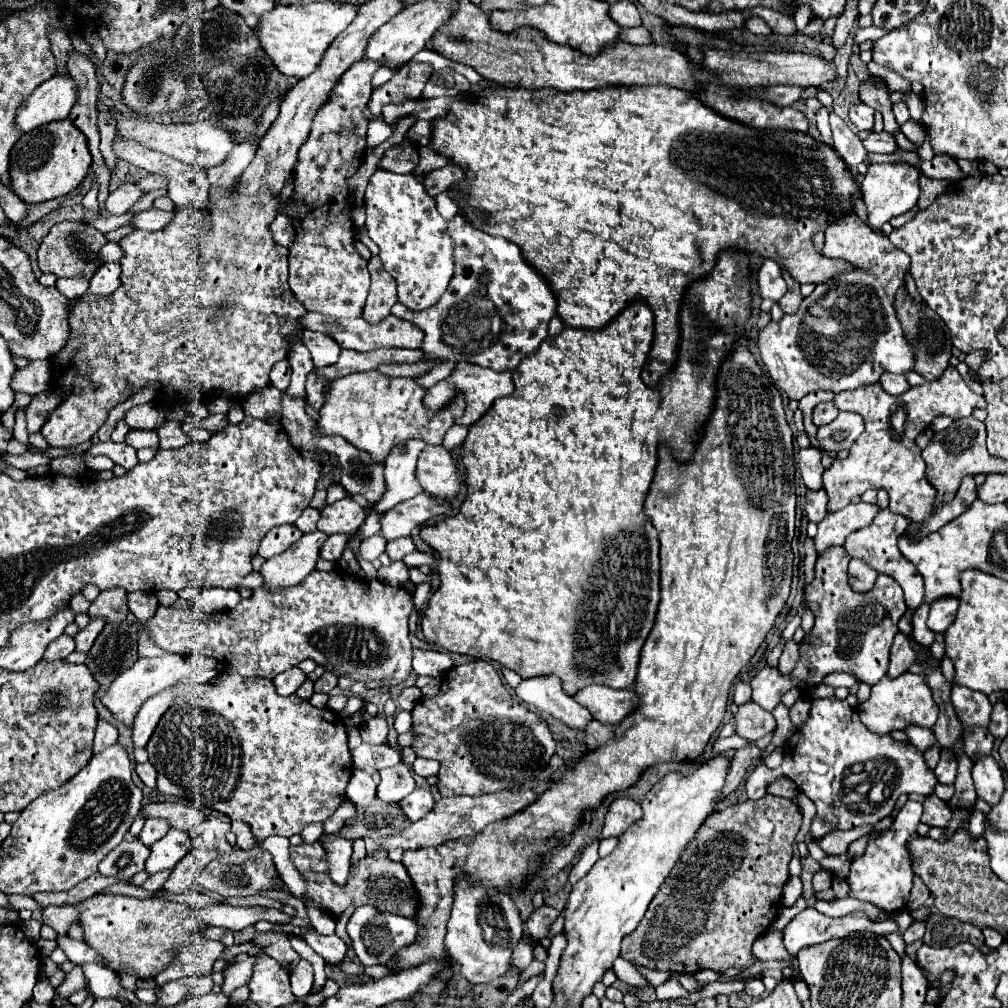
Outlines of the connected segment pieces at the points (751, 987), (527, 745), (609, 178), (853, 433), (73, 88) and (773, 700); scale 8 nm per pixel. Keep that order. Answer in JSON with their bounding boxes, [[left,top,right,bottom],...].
[[745,978,765,998],[411,660,555,796],[431,86,861,388],[817,412,865,452],[15,74,79,132],[751,666,799,710]]

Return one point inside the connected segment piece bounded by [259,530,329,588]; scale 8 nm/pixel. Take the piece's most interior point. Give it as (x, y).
(287, 569)

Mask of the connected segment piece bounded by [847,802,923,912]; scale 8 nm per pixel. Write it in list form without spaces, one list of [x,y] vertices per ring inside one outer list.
[[[907,802],[897,814],[889,832],[877,840],[871,840],[867,844],[865,854],[851,862],[851,872],[847,876],[847,882],[851,886],[851,894],[849,894],[851,898],[877,904],[887,912],[899,912],[907,906],[913,886],[913,870],[911,870],[906,843],[907,839],[916,832],[922,812],[923,808],[919,802]]]

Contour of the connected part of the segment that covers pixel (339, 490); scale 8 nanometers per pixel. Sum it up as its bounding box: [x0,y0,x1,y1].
[327,482,349,504]

